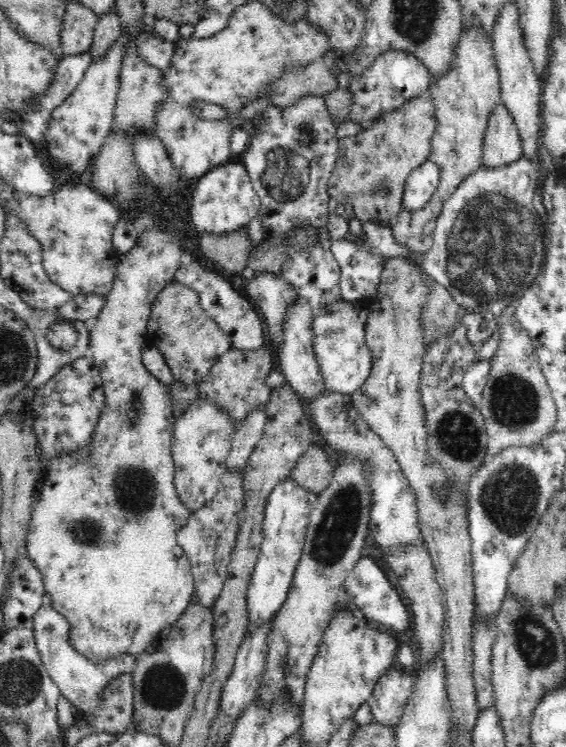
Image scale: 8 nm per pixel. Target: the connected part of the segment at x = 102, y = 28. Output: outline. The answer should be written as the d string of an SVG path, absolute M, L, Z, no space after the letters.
M117 10L99 16L90 50L93 64L110 52L112 43L121 36L122 32L122 24L117 16Z

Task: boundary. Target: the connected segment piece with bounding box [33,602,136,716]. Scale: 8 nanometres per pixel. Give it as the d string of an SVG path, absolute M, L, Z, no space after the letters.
M45 603L33 618L34 638L36 648L40 653L42 664L46 672L60 689L64 698L67 698L83 716L98 716L100 694L104 686L120 674L132 674L136 666L136 656L124 652L102 662L92 662L85 655L76 652L71 645L71 624L60 615L49 603Z

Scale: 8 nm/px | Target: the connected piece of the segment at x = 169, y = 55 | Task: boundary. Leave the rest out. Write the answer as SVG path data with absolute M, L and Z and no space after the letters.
M144 30L140 33L140 36L137 36L135 43L136 51L140 53L140 58L146 64L162 71L168 69L168 66L172 66L174 43L163 39L157 34L149 34Z

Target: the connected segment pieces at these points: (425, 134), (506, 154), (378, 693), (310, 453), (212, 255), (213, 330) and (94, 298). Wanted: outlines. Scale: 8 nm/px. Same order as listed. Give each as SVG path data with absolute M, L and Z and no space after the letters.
M422 91L410 99L403 107L383 114L372 128L368 128L354 137L342 138L338 142L338 158L336 166L329 178L328 192L337 204L348 208L348 216L354 216L361 222L371 221L378 226L392 226L403 209L403 192L408 175L412 169L419 167L429 159L431 143L436 132L435 104L431 91Z
M504 103L491 112L484 136L484 167L496 168L516 162L522 156L522 141L517 125Z
M390 667L375 684L372 696L367 700L375 722L389 727L399 723L408 699L413 693L415 677Z
M308 448L291 471L290 478L309 494L318 496L328 488L333 474L326 452L322 452L322 448Z
M247 226L225 235L201 233L200 249L206 258L218 264L218 269L234 275L247 267L252 240L248 237Z
M172 280L154 299L147 322L147 342L164 355L174 380L197 384L211 371L219 356L231 347L228 335L212 320L199 301L199 294Z
M96 293L77 294L60 308L56 308L56 319L70 323L75 320L84 322L88 318L97 318L103 308L104 298Z

